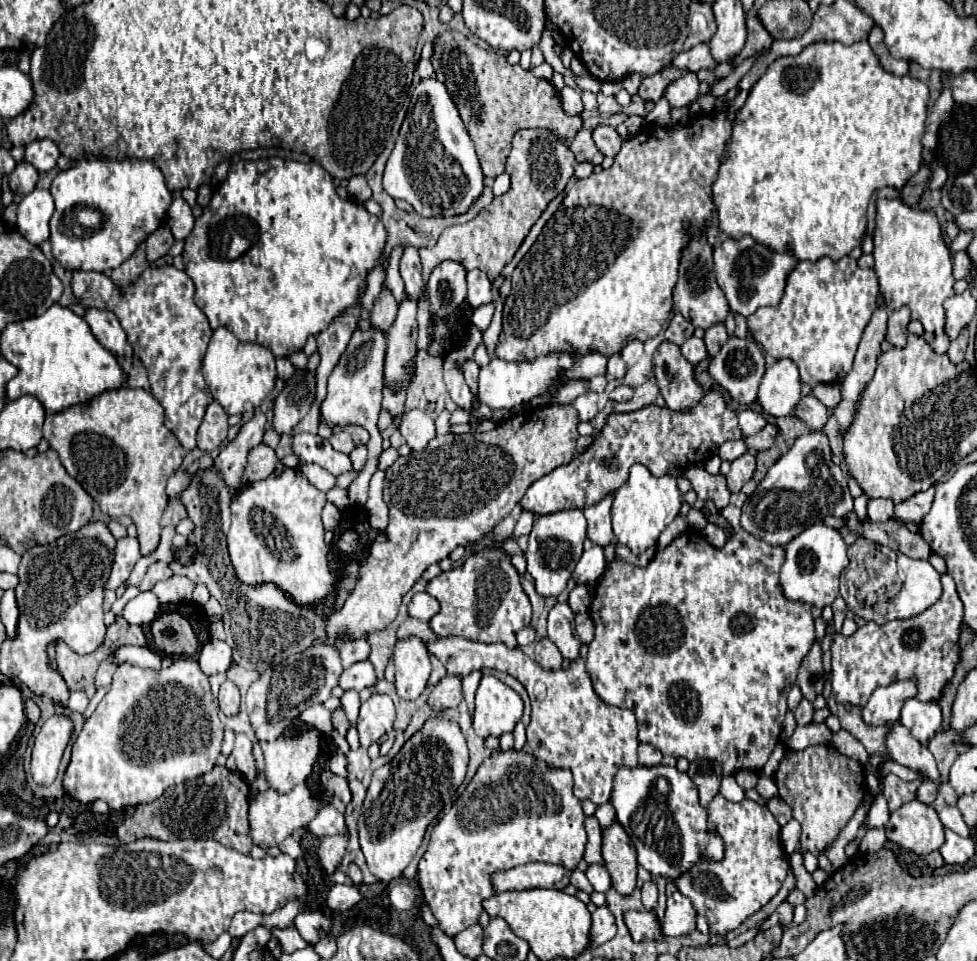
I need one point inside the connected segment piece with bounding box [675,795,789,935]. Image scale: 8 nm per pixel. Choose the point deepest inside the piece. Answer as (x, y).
(754, 866)

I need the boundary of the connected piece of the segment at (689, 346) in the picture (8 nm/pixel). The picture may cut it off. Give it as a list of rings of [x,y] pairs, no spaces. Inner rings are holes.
[[[689,337],[689,339],[681,345],[681,353],[683,353],[683,357],[685,357],[691,365],[697,365],[699,361],[703,361],[703,359],[707,357],[705,343],[703,343],[703,339],[697,339],[697,337]]]

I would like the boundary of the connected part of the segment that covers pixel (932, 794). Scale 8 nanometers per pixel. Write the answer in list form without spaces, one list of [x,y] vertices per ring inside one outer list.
[[[923,779],[921,787],[917,791],[917,799],[927,803],[927,805],[931,805],[937,799],[937,793],[939,793],[939,783],[931,781],[931,779]]]

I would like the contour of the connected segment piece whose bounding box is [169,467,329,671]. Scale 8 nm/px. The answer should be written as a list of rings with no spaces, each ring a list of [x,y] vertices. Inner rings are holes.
[[[209,467],[209,469],[203,469],[203,471],[195,473],[195,477],[191,479],[191,485],[183,491],[183,505],[189,513],[189,519],[195,523],[193,535],[195,535],[195,545],[197,545],[197,557],[191,565],[180,566],[175,561],[169,567],[174,574],[189,577],[195,583],[207,585],[209,593],[223,605],[223,613],[227,613],[227,615],[223,615],[223,625],[225,625],[225,633],[227,633],[225,641],[233,649],[233,663],[237,663],[245,669],[265,671],[265,669],[281,663],[289,655],[307,649],[315,641],[329,641],[327,631],[325,631],[329,621],[327,621],[325,613],[319,613],[319,611],[315,611],[313,607],[307,607],[307,605],[297,605],[277,585],[271,585],[271,583],[247,585],[247,583],[243,583],[235,577],[235,571],[233,571],[233,565],[229,561],[229,553],[227,553],[227,543],[225,543],[225,531],[231,523],[229,503],[231,503],[231,491],[229,491],[229,485],[223,481],[217,467]]]

